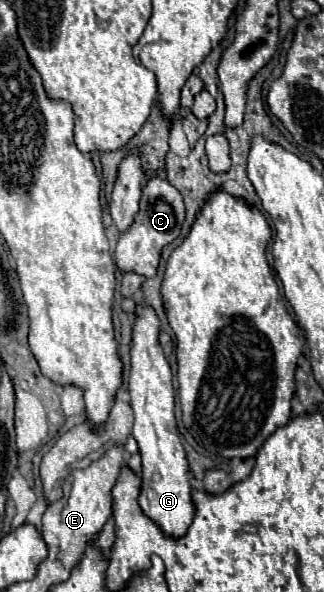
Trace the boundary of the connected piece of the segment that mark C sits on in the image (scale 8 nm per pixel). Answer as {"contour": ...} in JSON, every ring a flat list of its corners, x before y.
{"contour":[[151,178,143,188,141,210,133,222,133,226,121,234,115,248,115,264,121,272,135,272,145,278,153,278,157,274,157,266,161,260,161,250,173,242,181,234,181,224,185,218,185,206,179,190,175,190,165,178]]}

